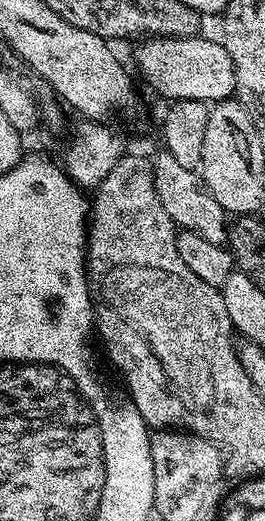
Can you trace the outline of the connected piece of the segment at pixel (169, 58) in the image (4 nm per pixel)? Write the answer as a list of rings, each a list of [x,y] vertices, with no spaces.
[[[207,35],[199,37],[148,37],[136,49],[136,65],[140,73],[161,93],[174,101],[227,101],[235,94],[234,63],[227,54],[226,47],[219,40],[211,41]]]

